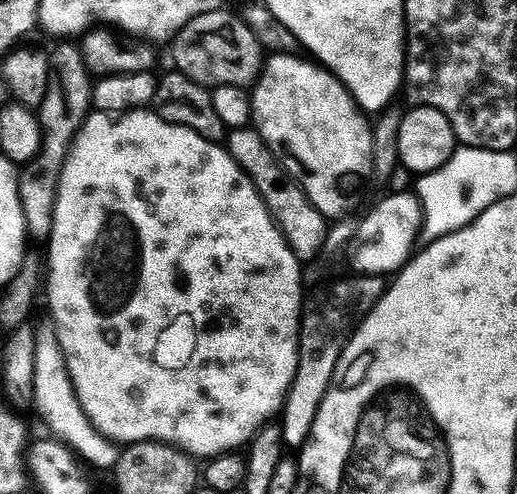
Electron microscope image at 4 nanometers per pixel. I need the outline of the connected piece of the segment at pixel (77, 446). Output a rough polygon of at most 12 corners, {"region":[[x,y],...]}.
{"region":[[39,343],[33,407],[94,468],[119,445],[101,436],[74,393],[58,343]]}

